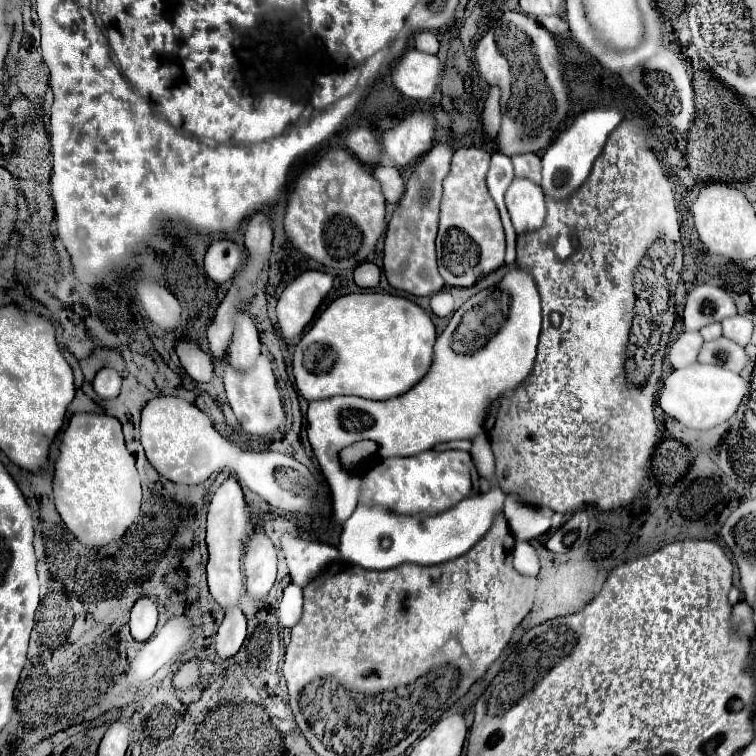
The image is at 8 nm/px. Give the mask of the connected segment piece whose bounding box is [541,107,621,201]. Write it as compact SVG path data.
M607 107L591 109L577 115L577 119L565 131L561 131L561 135L555 139L553 145L547 147L543 155L543 181L541 181L543 193L555 201L563 201L571 193L575 193L589 177L593 161L601 153L609 133L619 123L621 123L621 113L617 109L607 109Z

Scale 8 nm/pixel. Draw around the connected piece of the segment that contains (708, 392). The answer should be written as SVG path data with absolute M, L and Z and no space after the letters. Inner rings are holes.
M693 363L683 369L675 369L665 381L659 393L661 409L681 421L689 429L709 429L709 427L691 427L691 425L721 425L735 415L739 403L751 389L749 381L741 375L727 371L719 365L701 365Z

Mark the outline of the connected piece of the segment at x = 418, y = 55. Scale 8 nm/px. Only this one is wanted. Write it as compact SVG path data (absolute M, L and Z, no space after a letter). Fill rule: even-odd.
M407 49L391 71L393 85L409 99L429 99L439 85L441 61L435 55Z

